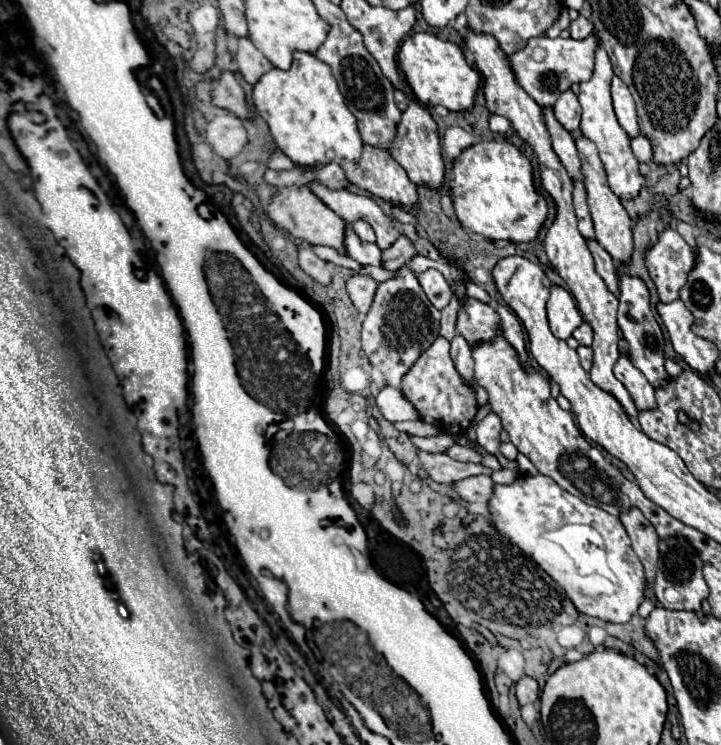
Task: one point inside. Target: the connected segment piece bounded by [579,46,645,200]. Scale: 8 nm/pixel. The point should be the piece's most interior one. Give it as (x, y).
(598, 123)

